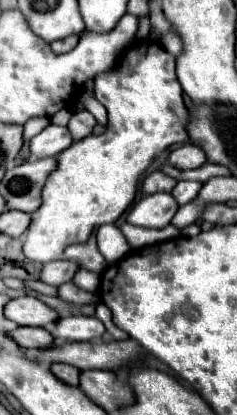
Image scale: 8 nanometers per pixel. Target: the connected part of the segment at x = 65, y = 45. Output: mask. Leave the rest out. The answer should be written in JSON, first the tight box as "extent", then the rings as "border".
{"extent":[52,36,78,54],"border":[[[70,36],[70,38],[66,38],[66,40],[52,42],[52,50],[54,50],[56,54],[64,54],[64,52],[70,52],[76,44],[78,44],[78,36]]]}

